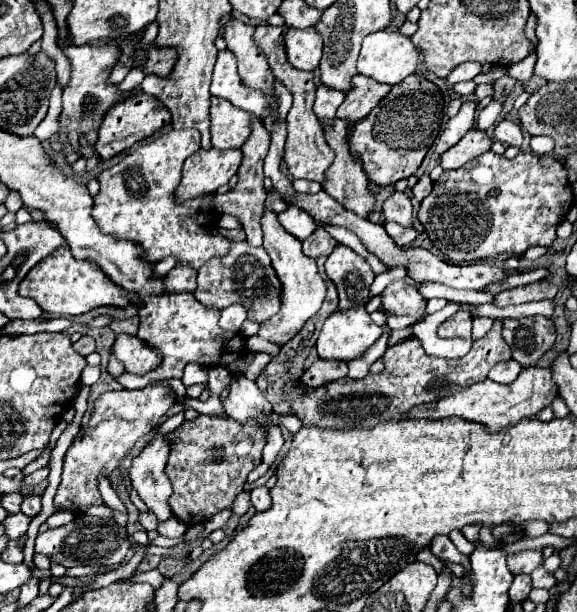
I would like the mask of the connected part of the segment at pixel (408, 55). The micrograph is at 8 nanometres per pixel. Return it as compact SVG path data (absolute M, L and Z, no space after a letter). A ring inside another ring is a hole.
M380 30L364 38L356 68L358 74L394 86L400 84L406 76L414 74L418 64L420 56L408 36Z

